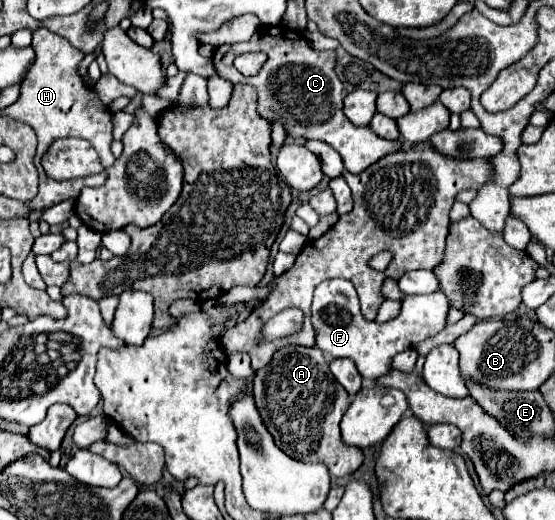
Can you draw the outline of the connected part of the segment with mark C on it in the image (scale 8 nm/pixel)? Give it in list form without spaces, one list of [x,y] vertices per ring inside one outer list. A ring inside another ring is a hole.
[[[260,26],[256,34],[244,44],[228,44],[214,50],[212,56],[214,68],[218,76],[224,80],[240,80],[250,84],[258,90],[258,114],[264,116],[268,122],[280,118],[284,122],[286,134],[292,138],[312,138],[322,140],[338,150],[342,162],[348,172],[360,174],[370,164],[380,160],[382,156],[402,148],[402,142],[390,142],[376,134],[370,128],[360,128],[348,122],[342,112],[342,82],[334,72],[336,66],[336,52],[326,50],[318,52],[310,48],[304,34],[290,30],[288,26]],[[244,52],[264,52],[268,60],[264,62],[262,70],[256,76],[244,76],[234,68],[234,58]],[[290,104],[296,104],[294,108]]]

